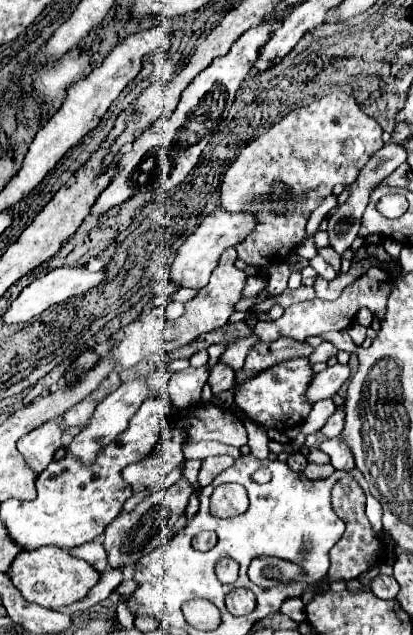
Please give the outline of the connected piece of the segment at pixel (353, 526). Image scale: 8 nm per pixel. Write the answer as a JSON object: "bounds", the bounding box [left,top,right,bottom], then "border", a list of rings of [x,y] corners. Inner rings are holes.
{"bounds":[327,476,383,582],"border":[[[345,476],[345,478],[341,478],[341,480],[335,482],[333,492],[331,492],[331,504],[337,516],[345,522],[347,530],[345,530],[343,538],[329,552],[329,556],[331,556],[331,568],[329,568],[327,580],[329,582],[335,582],[335,580],[353,580],[353,578],[361,576],[363,572],[371,570],[373,566],[381,564],[381,560],[383,560],[381,540],[373,532],[373,528],[371,528],[371,524],[369,524],[369,520],[365,516],[365,492],[357,484],[355,478]]]}

